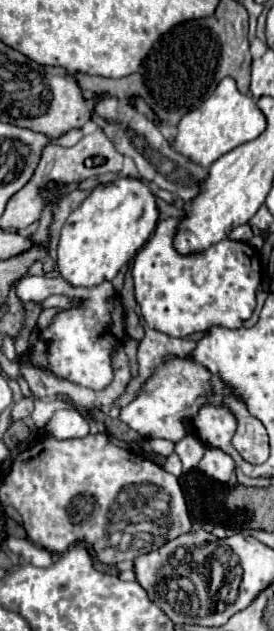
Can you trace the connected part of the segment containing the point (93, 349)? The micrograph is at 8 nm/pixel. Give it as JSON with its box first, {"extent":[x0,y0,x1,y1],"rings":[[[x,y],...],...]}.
{"extent":[17,276,125,390],"rings":[[[23,276],[17,286],[17,298],[21,302],[41,302],[53,294],[63,294],[71,300],[77,300],[77,306],[65,308],[59,314],[53,316],[51,324],[39,332],[39,338],[45,338],[39,346],[33,344],[33,348],[25,354],[25,360],[35,366],[53,372],[57,378],[75,382],[79,386],[91,388],[91,390],[103,390],[113,380],[113,368],[111,368],[111,352],[117,344],[125,340],[125,314],[123,314],[123,300],[113,288],[111,282],[103,282],[95,288],[73,288],[69,286],[61,276],[47,278],[47,276]]]}

